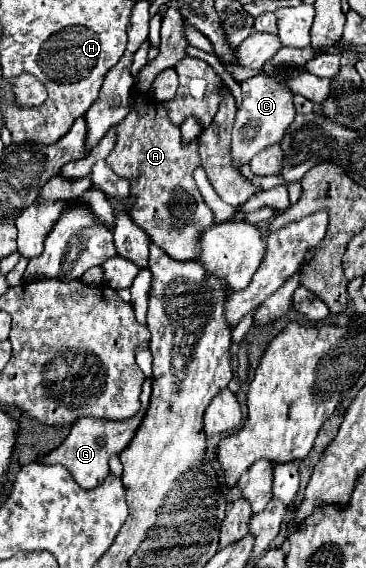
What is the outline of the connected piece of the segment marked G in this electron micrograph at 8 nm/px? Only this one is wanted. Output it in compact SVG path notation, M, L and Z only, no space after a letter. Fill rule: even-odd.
M145 381L143 385L143 393L141 393L141 409L137 415L133 415L131 419L125 419L125 423L109 423L107 419L79 419L73 427L71 427L71 433L69 437L59 445L55 447L53 451L49 451L45 457L39 459L39 463L45 463L45 465L63 465L69 469L69 473L73 475L73 479L83 487L83 489L93 489L97 487L107 475L109 475L109 457L113 455L119 455L133 439L137 427L141 425L143 421L143 415L147 413L147 407L149 407L149 395L151 395L151 383Z

